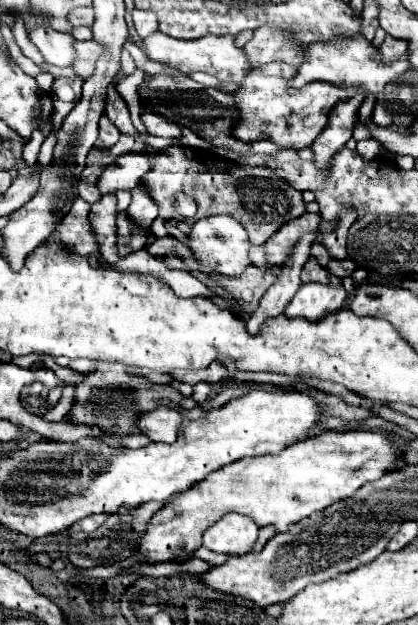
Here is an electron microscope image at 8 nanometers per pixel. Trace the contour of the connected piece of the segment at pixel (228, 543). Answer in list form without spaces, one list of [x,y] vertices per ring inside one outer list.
[[[228,513],[204,531],[204,547],[208,547],[214,553],[244,555],[252,551],[256,537],[258,525],[250,517]]]

